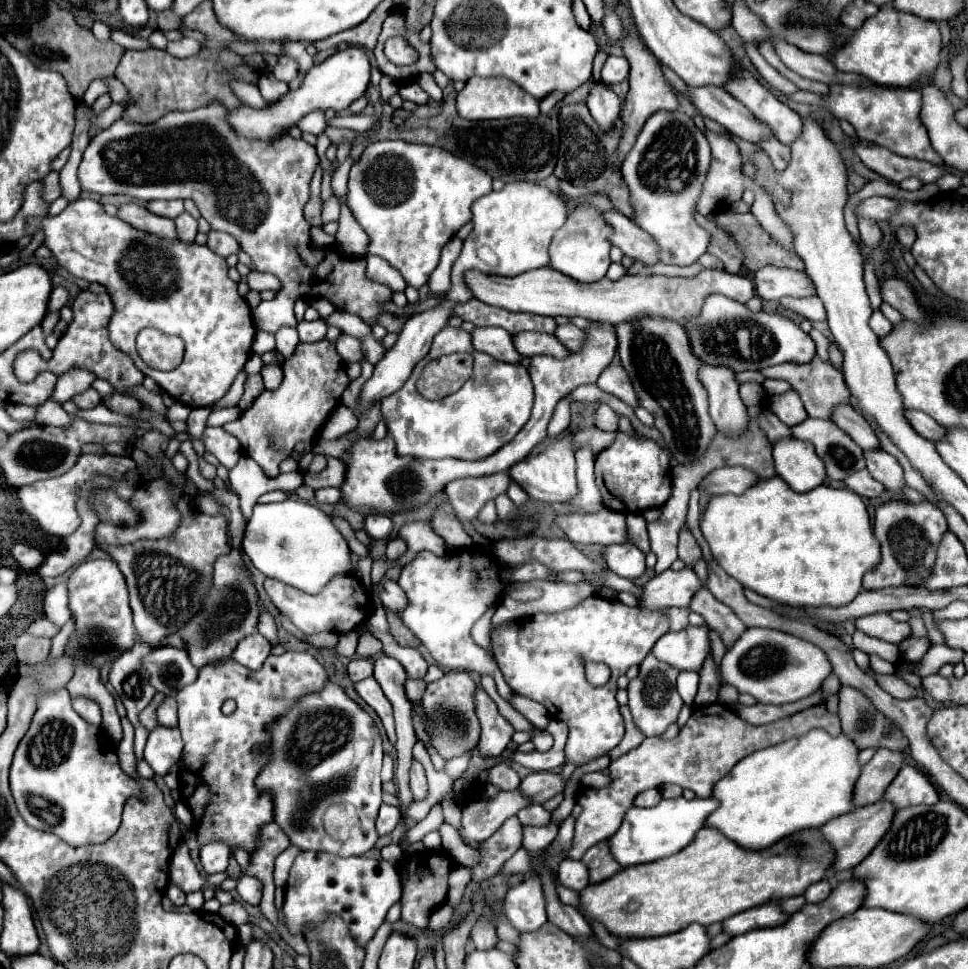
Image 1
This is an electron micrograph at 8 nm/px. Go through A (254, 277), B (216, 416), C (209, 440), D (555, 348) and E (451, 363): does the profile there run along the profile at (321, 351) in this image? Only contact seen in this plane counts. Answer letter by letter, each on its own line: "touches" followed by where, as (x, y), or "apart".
A: apart
B: touches (232, 420)
C: touches (235, 437)
D: apart
E: apart

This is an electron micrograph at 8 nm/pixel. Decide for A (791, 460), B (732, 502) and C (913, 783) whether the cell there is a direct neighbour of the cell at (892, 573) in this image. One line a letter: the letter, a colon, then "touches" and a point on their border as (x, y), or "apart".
A: apart
B: touches (880, 553)
C: apart

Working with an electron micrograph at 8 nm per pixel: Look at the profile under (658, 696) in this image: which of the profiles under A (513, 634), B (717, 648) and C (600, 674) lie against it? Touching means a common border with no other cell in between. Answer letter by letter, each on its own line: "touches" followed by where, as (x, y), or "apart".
A: touches (644, 658)
B: apart
C: apart

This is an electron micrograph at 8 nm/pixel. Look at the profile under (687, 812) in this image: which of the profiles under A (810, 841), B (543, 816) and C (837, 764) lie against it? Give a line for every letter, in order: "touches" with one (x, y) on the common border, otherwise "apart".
A: touches (665, 856)
B: apart
C: touches (713, 810)

